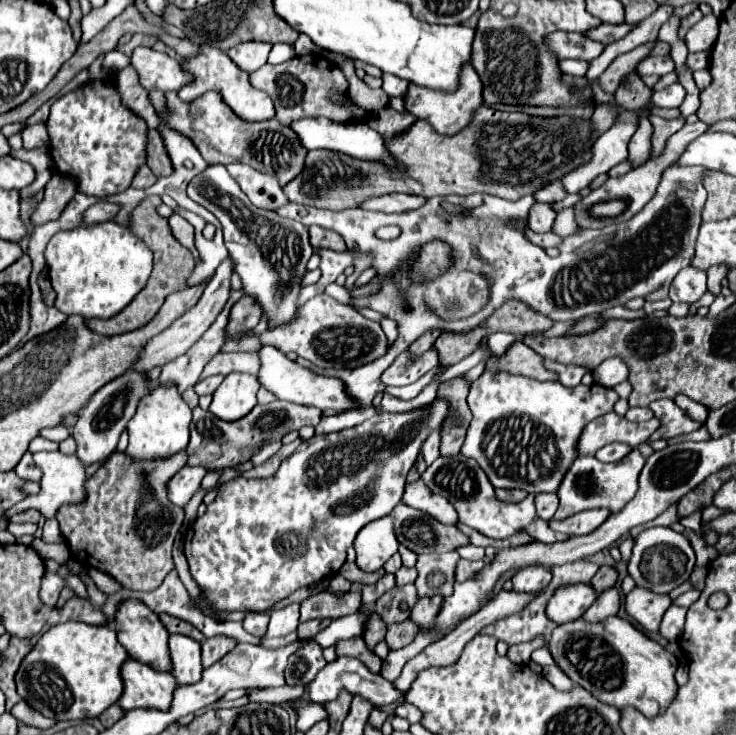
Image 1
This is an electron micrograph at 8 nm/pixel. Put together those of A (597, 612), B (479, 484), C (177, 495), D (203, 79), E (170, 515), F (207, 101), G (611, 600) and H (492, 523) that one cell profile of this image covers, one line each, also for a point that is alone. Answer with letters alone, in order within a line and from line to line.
A G
B H
C
D
E
F

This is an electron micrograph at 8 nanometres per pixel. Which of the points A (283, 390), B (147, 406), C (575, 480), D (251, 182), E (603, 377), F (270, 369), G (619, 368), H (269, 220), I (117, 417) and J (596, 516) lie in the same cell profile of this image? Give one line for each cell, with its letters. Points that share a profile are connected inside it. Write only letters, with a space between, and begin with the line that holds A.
A F
B
C
D
E G
H
I
J

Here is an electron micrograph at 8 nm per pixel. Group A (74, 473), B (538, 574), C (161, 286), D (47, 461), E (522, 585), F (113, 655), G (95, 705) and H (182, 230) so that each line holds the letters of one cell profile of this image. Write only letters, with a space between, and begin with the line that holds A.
A D
B E
C
F G
H

